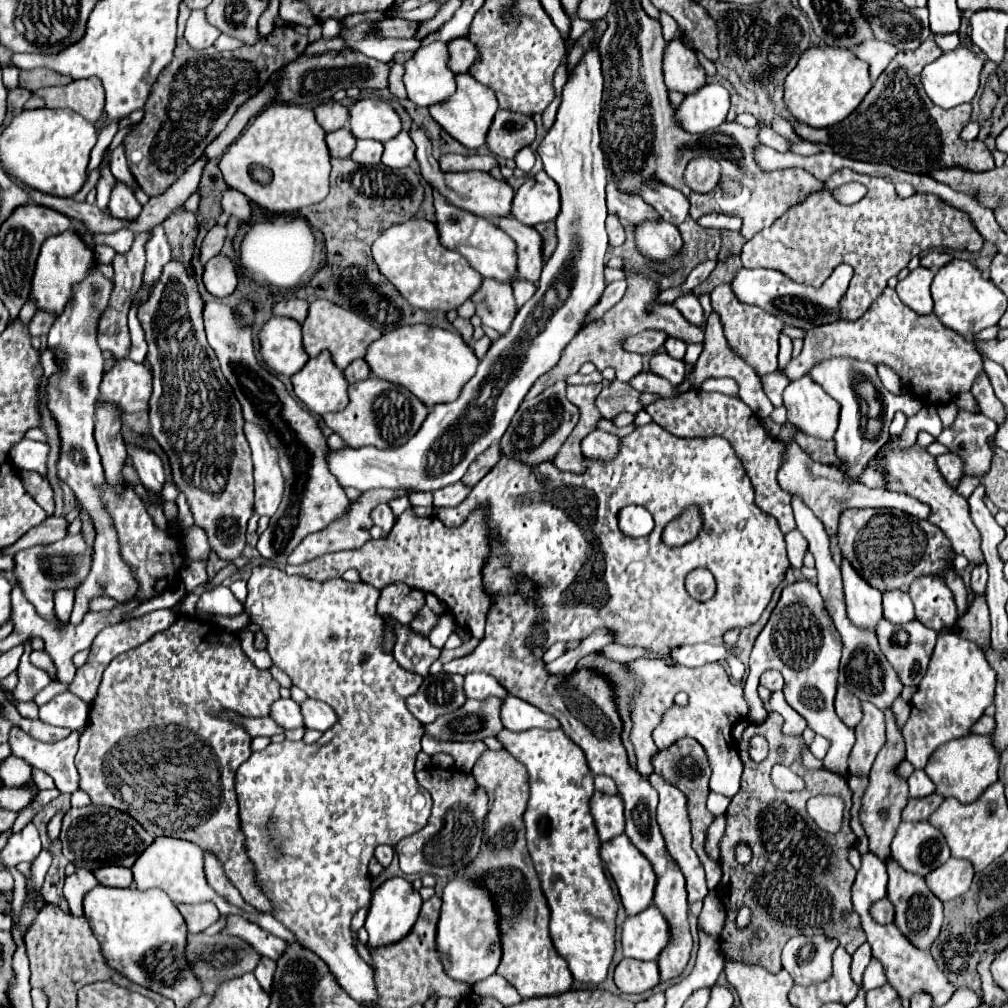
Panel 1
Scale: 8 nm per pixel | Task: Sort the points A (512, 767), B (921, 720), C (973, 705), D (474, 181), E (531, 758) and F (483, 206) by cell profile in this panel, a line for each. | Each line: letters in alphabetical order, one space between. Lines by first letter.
A
B C
D F
E

